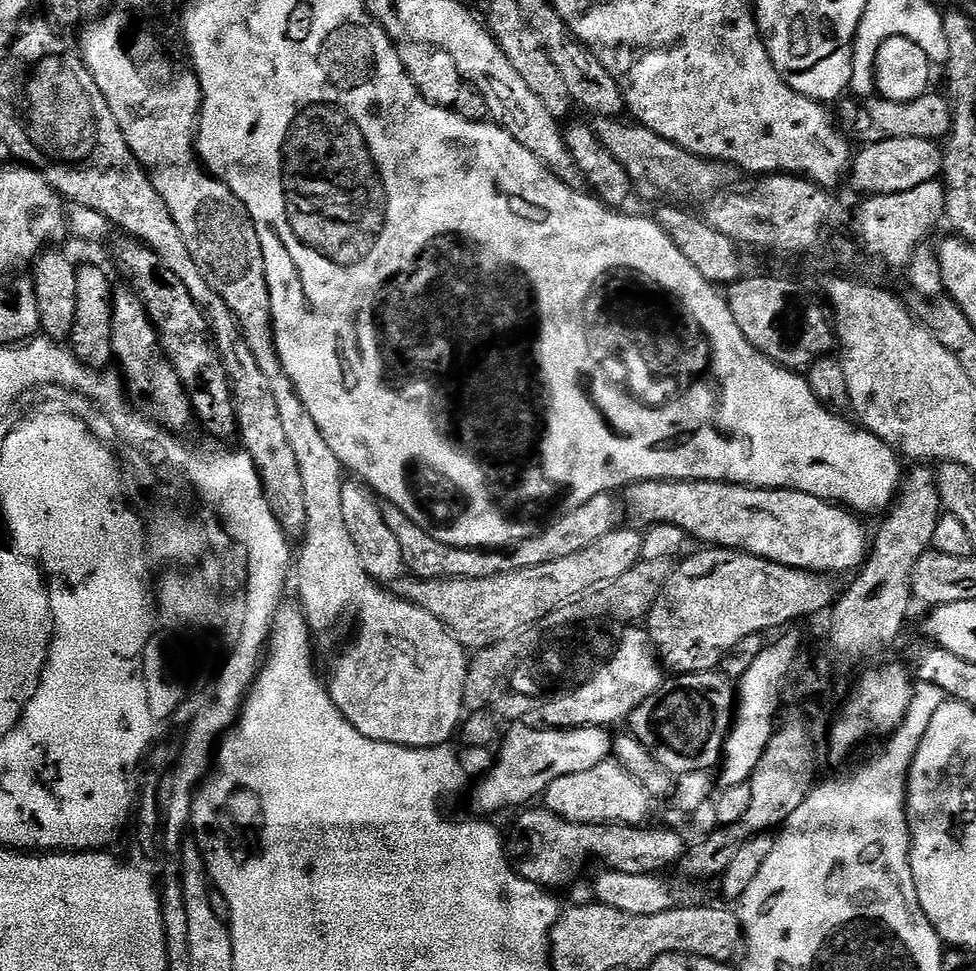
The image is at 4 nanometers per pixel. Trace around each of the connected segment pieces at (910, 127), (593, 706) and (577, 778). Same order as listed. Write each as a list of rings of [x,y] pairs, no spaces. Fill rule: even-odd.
[[[932,90],[910,102],[872,98],[864,103],[856,98],[844,98],[838,104],[840,107],[838,127],[845,136],[853,141],[860,140],[861,145],[877,144],[890,138],[926,138],[940,142],[952,131],[952,113],[954,111],[953,105],[941,93],[940,96],[935,90]]]
[[[628,626],[624,637],[619,637],[616,652],[608,664],[598,670],[596,676],[588,679],[581,688],[561,691],[553,700],[543,701],[542,719],[549,728],[594,728],[613,726],[627,721],[632,711],[650,694],[660,691],[666,683],[666,672],[662,667],[647,631],[640,626]],[[665,675],[665,676],[664,676]]]
[[[605,762],[594,770],[582,770],[582,774],[566,774],[544,791],[543,803],[554,813],[575,824],[599,826],[602,824],[643,825],[648,816],[648,791],[621,764]]]

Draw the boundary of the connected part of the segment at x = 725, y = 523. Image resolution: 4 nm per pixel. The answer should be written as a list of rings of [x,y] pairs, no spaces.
[[[643,480],[631,484],[623,496],[623,507],[628,507],[628,516],[633,520],[629,521],[641,529],[673,524],[684,532],[685,537],[701,540],[701,545],[749,552],[752,556],[787,568],[799,568],[802,572],[852,574],[864,564],[870,551],[869,537],[864,537],[863,526],[849,509],[793,488],[751,488],[748,484],[728,484],[724,480]]]

